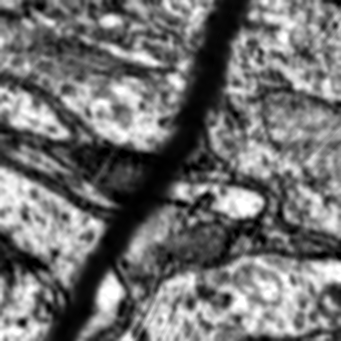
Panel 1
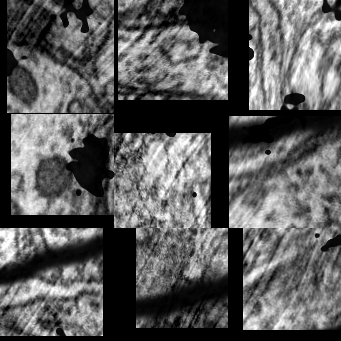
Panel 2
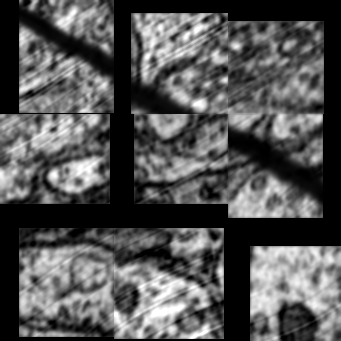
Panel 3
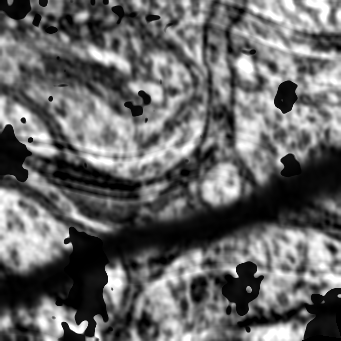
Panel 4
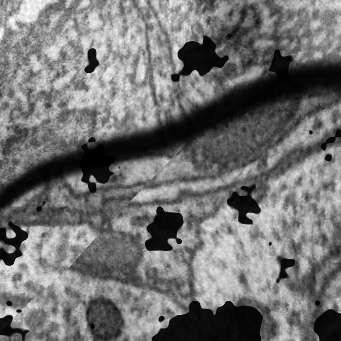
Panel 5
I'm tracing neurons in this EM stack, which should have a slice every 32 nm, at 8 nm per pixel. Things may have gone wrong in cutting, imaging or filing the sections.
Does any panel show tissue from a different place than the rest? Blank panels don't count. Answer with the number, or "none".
none

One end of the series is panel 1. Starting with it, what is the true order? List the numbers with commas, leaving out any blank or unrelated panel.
1, 4, 3, 2, 5

